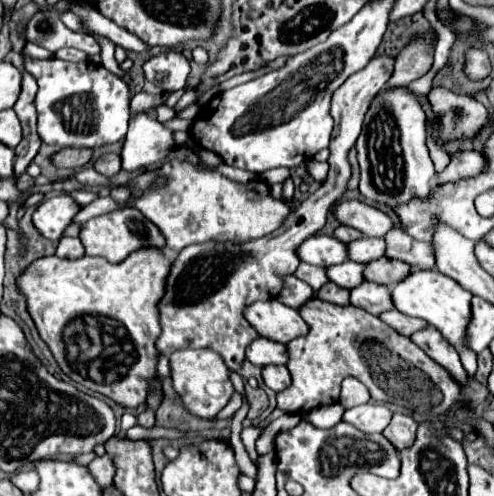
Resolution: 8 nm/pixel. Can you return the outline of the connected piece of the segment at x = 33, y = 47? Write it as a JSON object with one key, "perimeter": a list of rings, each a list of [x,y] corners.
{"perimeter":[[[27,42],[20,52],[21,55],[28,55],[35,59],[48,59],[54,56],[53,53],[35,43]]]}

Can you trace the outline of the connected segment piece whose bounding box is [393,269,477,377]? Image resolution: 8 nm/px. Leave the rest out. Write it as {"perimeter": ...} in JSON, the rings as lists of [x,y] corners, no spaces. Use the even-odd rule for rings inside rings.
{"perimeter":[[[417,269],[409,277],[405,277],[401,283],[397,283],[393,289],[395,307],[405,315],[425,319],[429,325],[433,325],[437,331],[441,331],[441,335],[457,349],[461,363],[463,363],[465,371],[469,373],[469,377],[473,377],[477,371],[475,353],[465,343],[467,325],[471,321],[471,297],[473,295],[467,289],[461,289],[461,285],[457,285],[457,281],[453,281],[451,277],[445,277],[437,269],[431,269],[431,271]]]}

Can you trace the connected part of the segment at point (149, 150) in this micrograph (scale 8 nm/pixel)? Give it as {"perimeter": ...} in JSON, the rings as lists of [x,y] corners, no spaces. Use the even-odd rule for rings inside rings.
{"perimeter":[[[139,113],[129,121],[127,137],[121,149],[122,169],[135,171],[167,159],[177,145],[173,133],[159,121]]]}

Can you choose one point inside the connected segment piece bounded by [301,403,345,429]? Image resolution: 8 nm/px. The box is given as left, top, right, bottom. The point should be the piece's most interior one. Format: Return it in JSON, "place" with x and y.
{"place":[330,415]}

